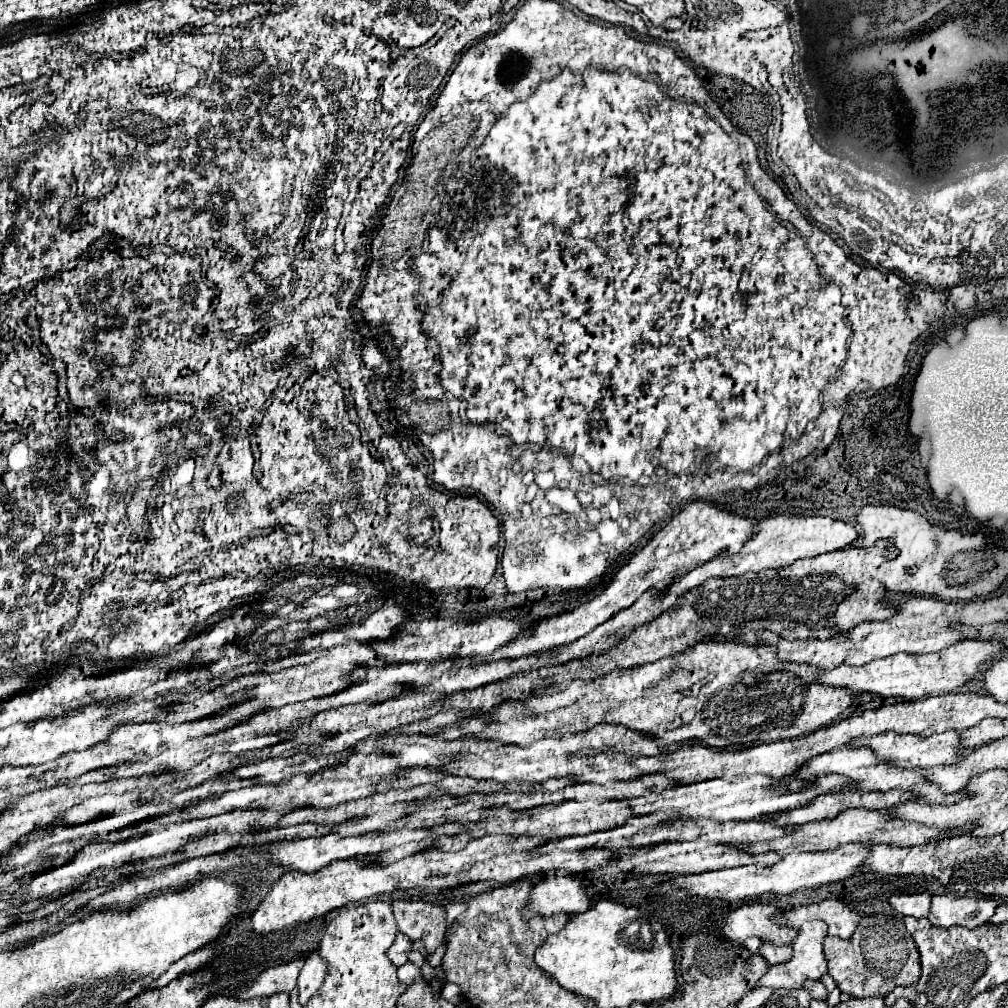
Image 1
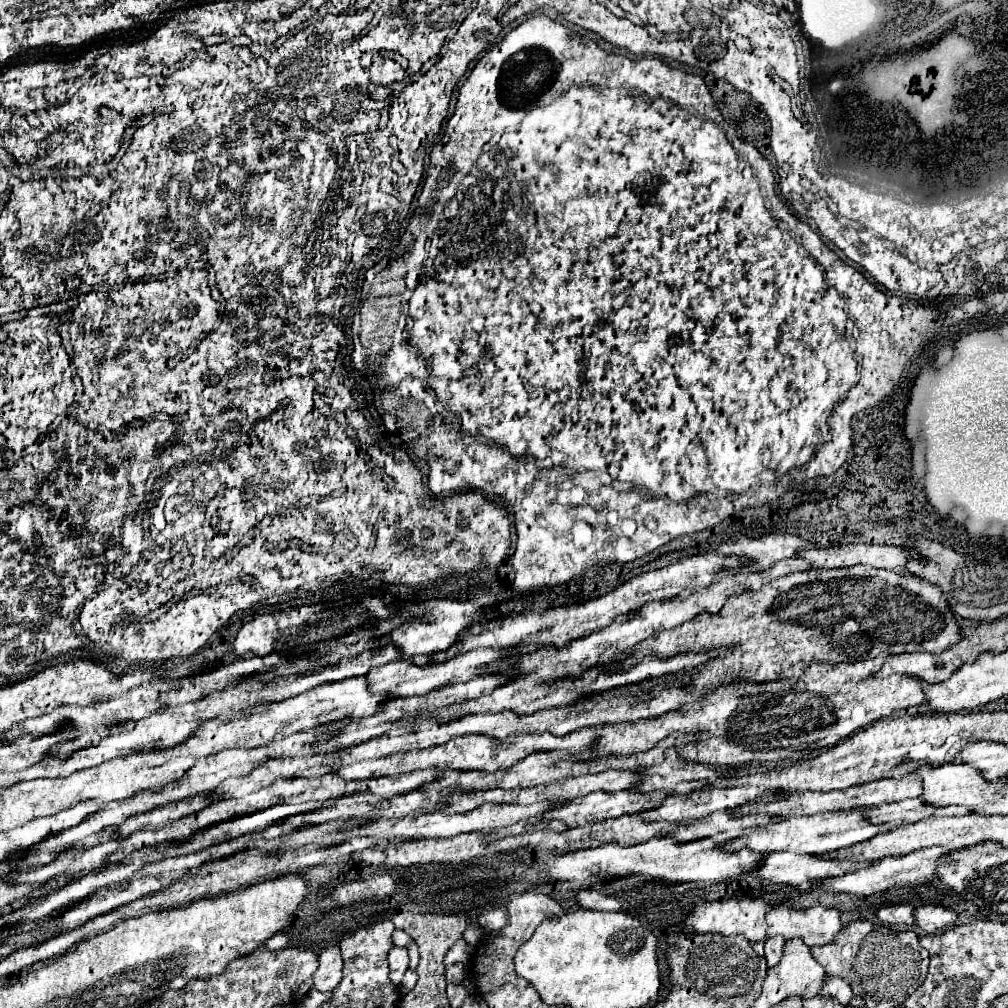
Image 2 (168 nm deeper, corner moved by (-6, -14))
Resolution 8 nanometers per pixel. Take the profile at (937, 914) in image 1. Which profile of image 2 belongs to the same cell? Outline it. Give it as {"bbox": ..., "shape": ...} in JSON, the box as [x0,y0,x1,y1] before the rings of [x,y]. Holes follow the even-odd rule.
{"bbox":[914,905,956,933],"shape":[[[924,905],[914,909],[914,925],[924,929],[926,933],[946,931],[954,923],[956,923],[956,915],[950,909],[936,905]]]}

